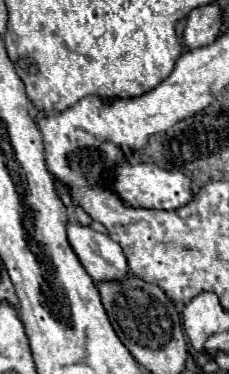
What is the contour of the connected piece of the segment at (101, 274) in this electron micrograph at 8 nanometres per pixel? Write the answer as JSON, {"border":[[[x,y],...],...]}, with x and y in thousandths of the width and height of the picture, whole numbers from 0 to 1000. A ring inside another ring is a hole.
{"border":[[[301,599],[293,631],[362,717],[415,754],[546,749],[563,738],[555,690],[528,658],[467,626],[415,620],[354,599]]]}

